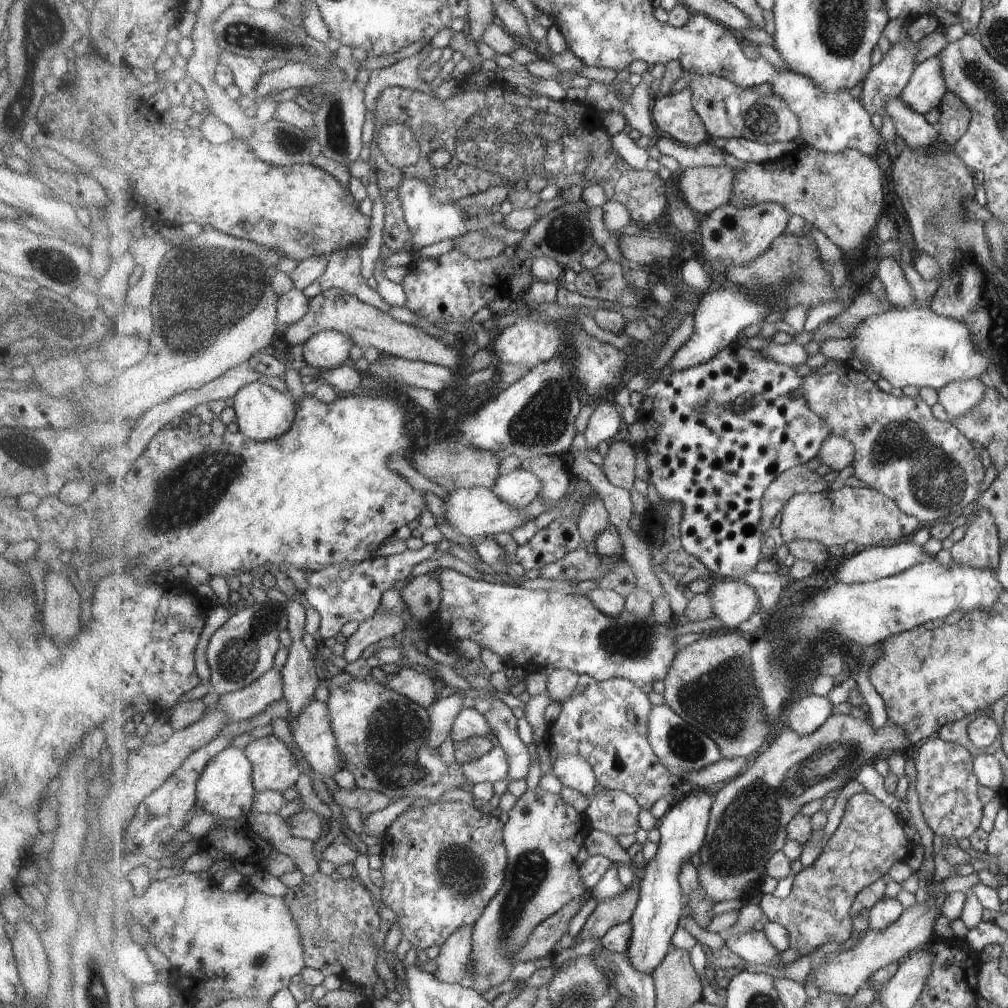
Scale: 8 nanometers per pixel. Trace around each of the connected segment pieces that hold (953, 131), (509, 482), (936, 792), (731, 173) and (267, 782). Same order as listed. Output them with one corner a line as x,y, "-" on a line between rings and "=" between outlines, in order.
953,92
943,98
937,123
940,134
945,142
956,145
967,134
971,126
971,109
=
517,469
502,475
491,490
494,490
495,494
503,498
507,504
525,508
531,502
535,502
537,496
543,492
543,482
533,472
=
939,736
922,742
916,751
916,788
928,827
944,841
971,838
980,829
986,805
979,796
981,784
974,771
975,757
963,744
949,742
=
695,166
678,172
678,183
676,185
679,196
689,204
689,208
704,217
714,210
731,203
735,180
738,180
738,176
735,174
735,170
731,170
731,168
=
275,735
259,737
245,748
247,758
254,764
256,792
271,791
283,794
297,784
303,774
289,746

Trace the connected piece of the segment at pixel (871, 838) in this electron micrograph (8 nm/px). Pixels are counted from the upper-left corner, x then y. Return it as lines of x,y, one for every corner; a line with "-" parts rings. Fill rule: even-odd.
869,792
857,793
846,803
841,822
830,839
822,848
815,862
803,868
793,879
791,892
785,898
777,898
771,893
761,895
758,903
769,921
783,924
791,934
791,947
797,948
805,956
827,942
845,942
853,934
851,906
861,890
881,880
891,870
891,866
903,861
911,852
909,834
905,834
899,816
885,806
879,798

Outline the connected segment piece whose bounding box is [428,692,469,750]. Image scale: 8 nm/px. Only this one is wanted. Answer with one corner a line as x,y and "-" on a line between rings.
463,692
443,697
437,700
428,710
431,719
429,739
431,746
437,750
447,735
451,734
453,725
457,722
459,714
465,710
464,697
469,693

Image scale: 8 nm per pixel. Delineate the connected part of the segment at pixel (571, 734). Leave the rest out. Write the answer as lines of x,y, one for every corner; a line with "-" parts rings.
621,677
606,681
592,681
583,694
570,698
561,705
559,717
550,724
548,729
548,748
557,750
558,756
565,754
581,754
589,760
599,784
605,789
626,792
635,797
643,810
650,810
659,798
675,798
679,786
683,784
680,776
675,776
671,769
663,764
655,749
651,746
649,736
649,720
654,710
649,693
639,683

